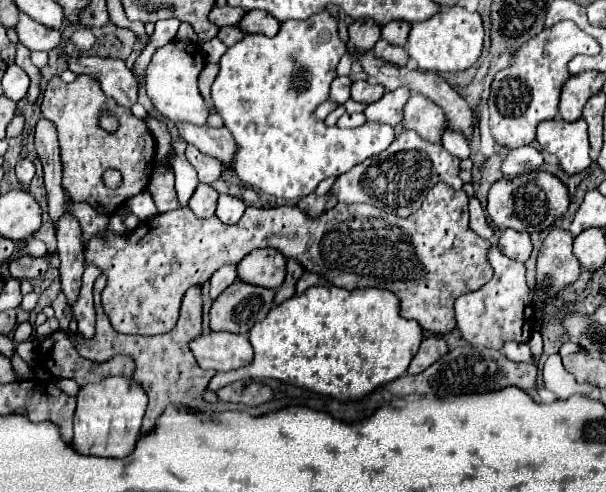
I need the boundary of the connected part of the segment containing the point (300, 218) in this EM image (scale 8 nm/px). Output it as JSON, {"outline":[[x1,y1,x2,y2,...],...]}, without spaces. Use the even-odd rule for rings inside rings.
{"outline":[[442,182,436,184,436,186,428,192,428,196,426,196,426,200,422,202,422,206,420,206,414,214,410,214,408,218,400,218,400,216,388,214,388,212,384,212,384,210,380,210,380,208,374,208,374,206,370,206,370,204,336,204,332,210,324,212,324,214,322,214,320,218,316,218,316,220,308,218,308,216,306,216,302,210,298,210,296,206,292,206,292,208,290,208,290,206,280,206,280,208,266,208,266,210,256,208,256,206,248,206,246,212,244,212,244,216,242,216,236,224,224,224,224,222,220,222,220,220,216,218,216,214,210,216,210,218,198,218,190,208,180,208,180,210,176,210,176,212,158,214,158,216,154,216,154,218,148,218,148,220,140,222,140,224,138,224,130,234,126,234,124,238,122,238,122,234,116,234,116,232,106,232,106,234,100,234,100,236,92,236,92,238,86,242,84,252,86,252,86,264,98,266,98,268,102,270,102,274,108,278,108,284,106,284,106,288,104,288,104,292,102,292,102,306,104,306,104,312,106,312,106,316,110,318,114,330,116,330,116,332,124,332,124,334,164,334,164,332,172,330,172,326,176,324,176,318,178,318,176,314,178,314,182,296,186,294,186,290,188,290,190,286,194,286,194,284,204,284,206,280,212,278,212,274,214,274,222,264,238,264,246,254,250,254,250,252,256,250,256,248,276,248,276,250,280,250,286,258,296,258,296,260,300,260,300,264,302,264,306,270,324,276,332,286,340,286,340,288,348,288,348,290,350,290,350,288,384,288,384,290,390,290,390,292,394,292,394,294,398,296,398,300,400,300,400,314,402,314,402,316,416,320,424,330,430,330,430,332,440,334,440,336,452,332,454,326,456,326,454,310,452,310,454,300,456,300,460,294,478,290,480,286,484,286,484,284,492,278,492,266,490,266,490,262,488,262,488,252,490,252,490,248,492,248,492,242,486,240,486,238,480,238,478,234,474,234,474,232,470,230,470,226,468,226,468,196,466,196,462,190,452,190,450,186,444,186]]}

